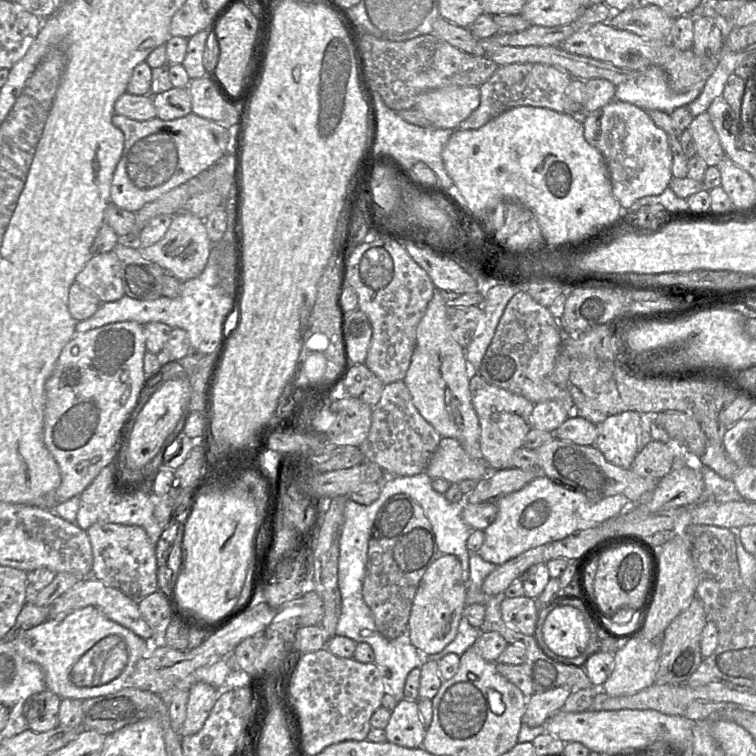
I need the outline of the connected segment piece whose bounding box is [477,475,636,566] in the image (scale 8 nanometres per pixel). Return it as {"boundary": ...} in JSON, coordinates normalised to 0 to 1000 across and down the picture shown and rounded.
{"boundary":[[[722,628],[710,630],[693,646],[664,657],[656,667],[656,687],[639,701],[640,714],[631,729],[638,739],[656,749],[700,726],[787,697],[841,669],[823,653],[783,665],[772,653],[759,649],[751,642],[746,646],[733,642]]]}

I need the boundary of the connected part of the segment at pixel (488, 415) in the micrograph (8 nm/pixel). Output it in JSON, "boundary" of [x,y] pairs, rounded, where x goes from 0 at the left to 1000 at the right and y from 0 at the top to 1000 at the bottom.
{"boundary":[[[634,495],[620,501],[623,530],[635,563],[635,594],[648,620],[679,619],[679,599],[692,591],[692,583],[704,567],[701,552],[706,533],[690,524],[646,508]]]}

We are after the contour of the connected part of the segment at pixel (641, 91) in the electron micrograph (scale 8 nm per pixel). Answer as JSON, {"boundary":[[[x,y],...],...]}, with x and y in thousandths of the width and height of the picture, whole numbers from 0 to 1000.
{"boundary":[[[862,86],[862,87],[856,89],[853,93],[839,93],[839,94],[845,94],[844,101],[815,114],[815,120],[813,120],[811,132],[835,136],[854,147],[873,146],[885,152],[894,143],[901,142],[901,140],[909,140],[915,134],[918,134],[927,124],[927,122],[930,120],[930,116],[933,114],[933,110],[934,110],[934,107],[926,107],[922,111],[919,111],[914,119],[911,119],[906,123],[902,123],[902,124],[894,124],[888,120],[888,118],[884,112],[884,101],[874,89]]]}

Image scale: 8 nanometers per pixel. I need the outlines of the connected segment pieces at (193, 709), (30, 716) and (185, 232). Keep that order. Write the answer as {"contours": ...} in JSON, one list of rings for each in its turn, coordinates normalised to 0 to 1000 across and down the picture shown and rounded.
{"contours":[[[[261,902],[251,910],[246,950],[237,968],[239,975],[259,971],[267,964],[290,919],[290,911],[271,902]]],[[[61,911],[41,919],[32,931],[32,947],[37,964],[46,968],[61,968],[78,959],[77,942],[81,923]]],[[[250,282],[231,283],[217,313],[208,321],[184,328],[196,344],[209,349],[239,373],[263,365],[275,345],[280,321],[275,315],[270,292]]]]}

